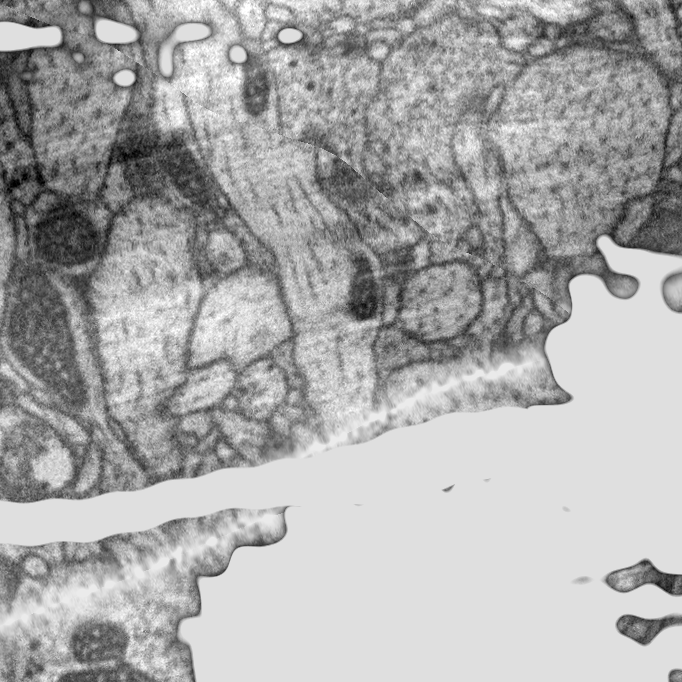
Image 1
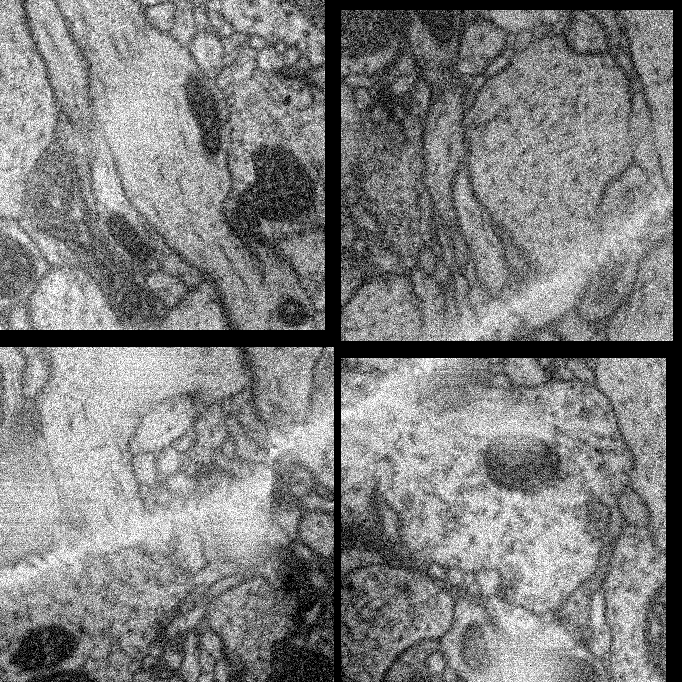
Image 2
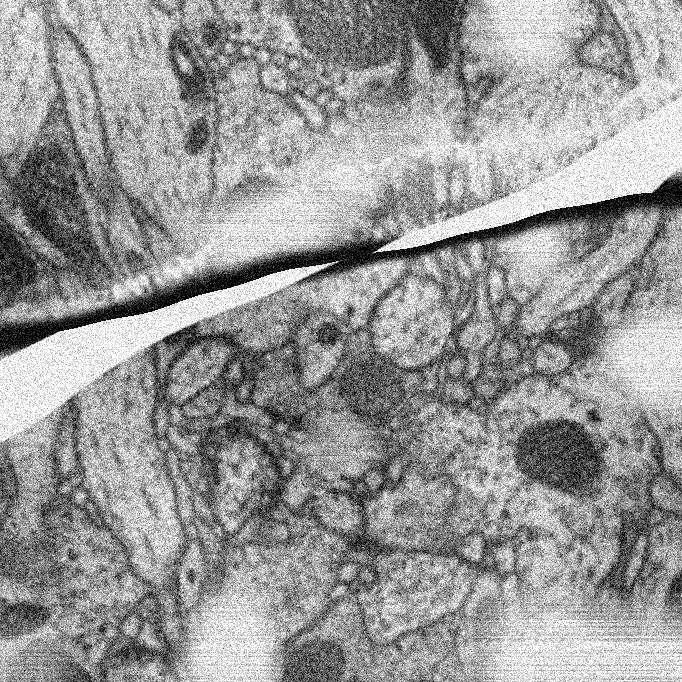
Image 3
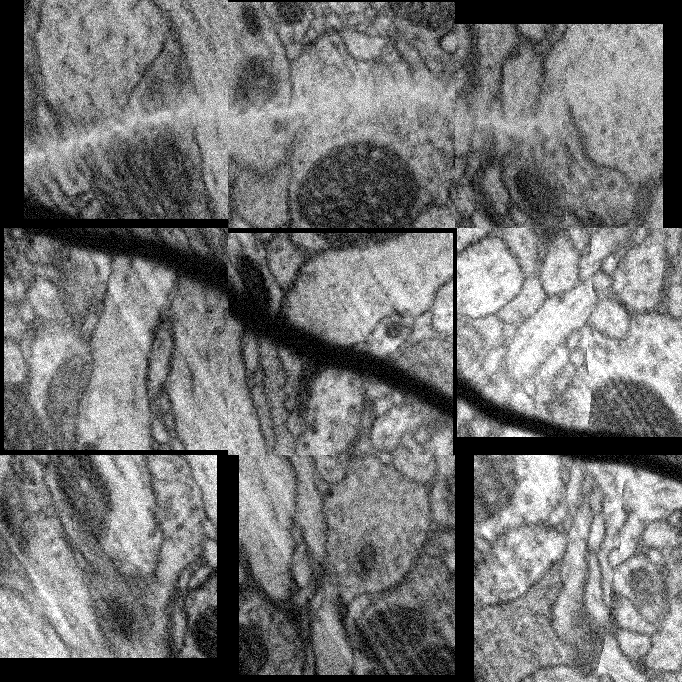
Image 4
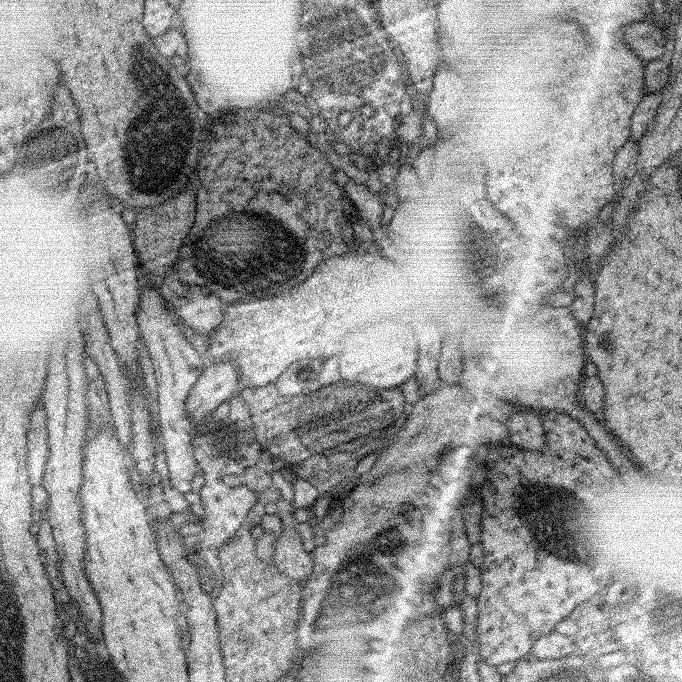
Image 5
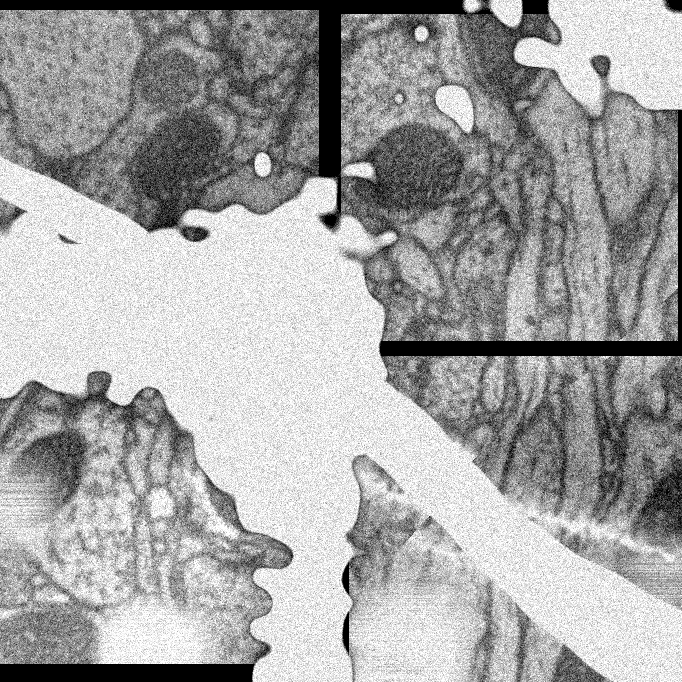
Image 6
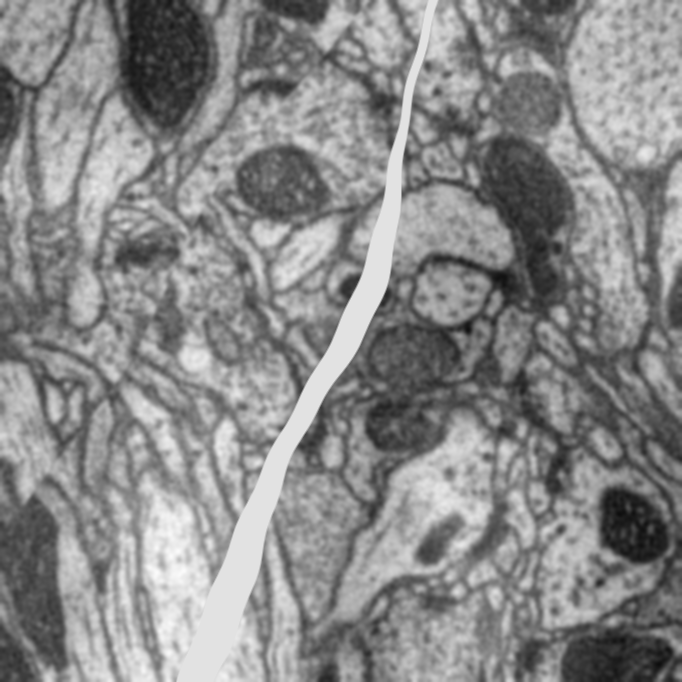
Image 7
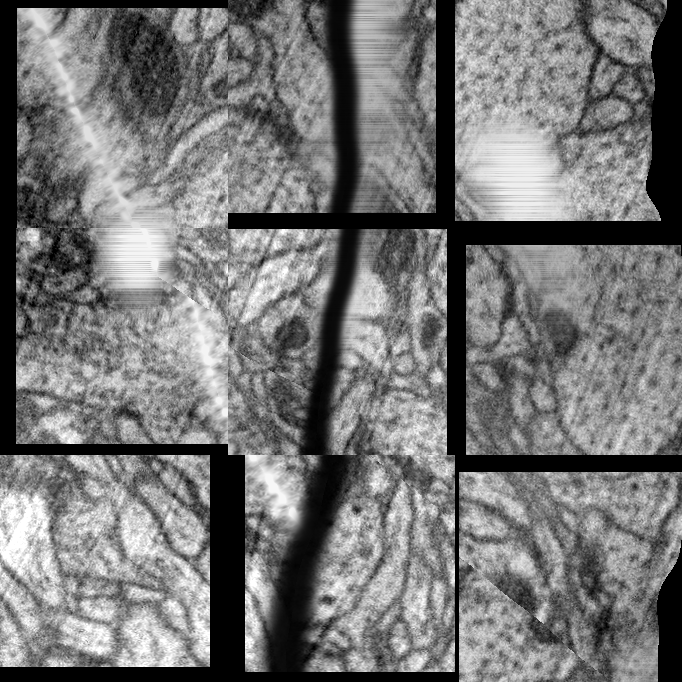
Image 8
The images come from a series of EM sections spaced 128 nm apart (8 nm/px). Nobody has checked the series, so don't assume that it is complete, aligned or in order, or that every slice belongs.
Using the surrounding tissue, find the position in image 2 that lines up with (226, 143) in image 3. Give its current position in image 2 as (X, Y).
(237, 147)

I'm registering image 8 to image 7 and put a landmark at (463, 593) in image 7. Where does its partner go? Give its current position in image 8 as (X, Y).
(352, 645)

